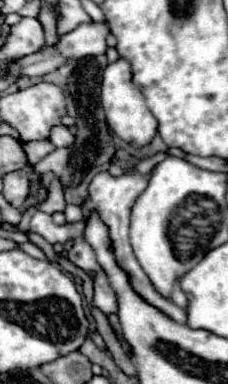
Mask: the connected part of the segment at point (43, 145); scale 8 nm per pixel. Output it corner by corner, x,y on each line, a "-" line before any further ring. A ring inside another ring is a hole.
30,141
30,143
22,143
26,157
28,157
28,165
36,165
40,159
44,159
48,153
52,153
56,147
50,141

